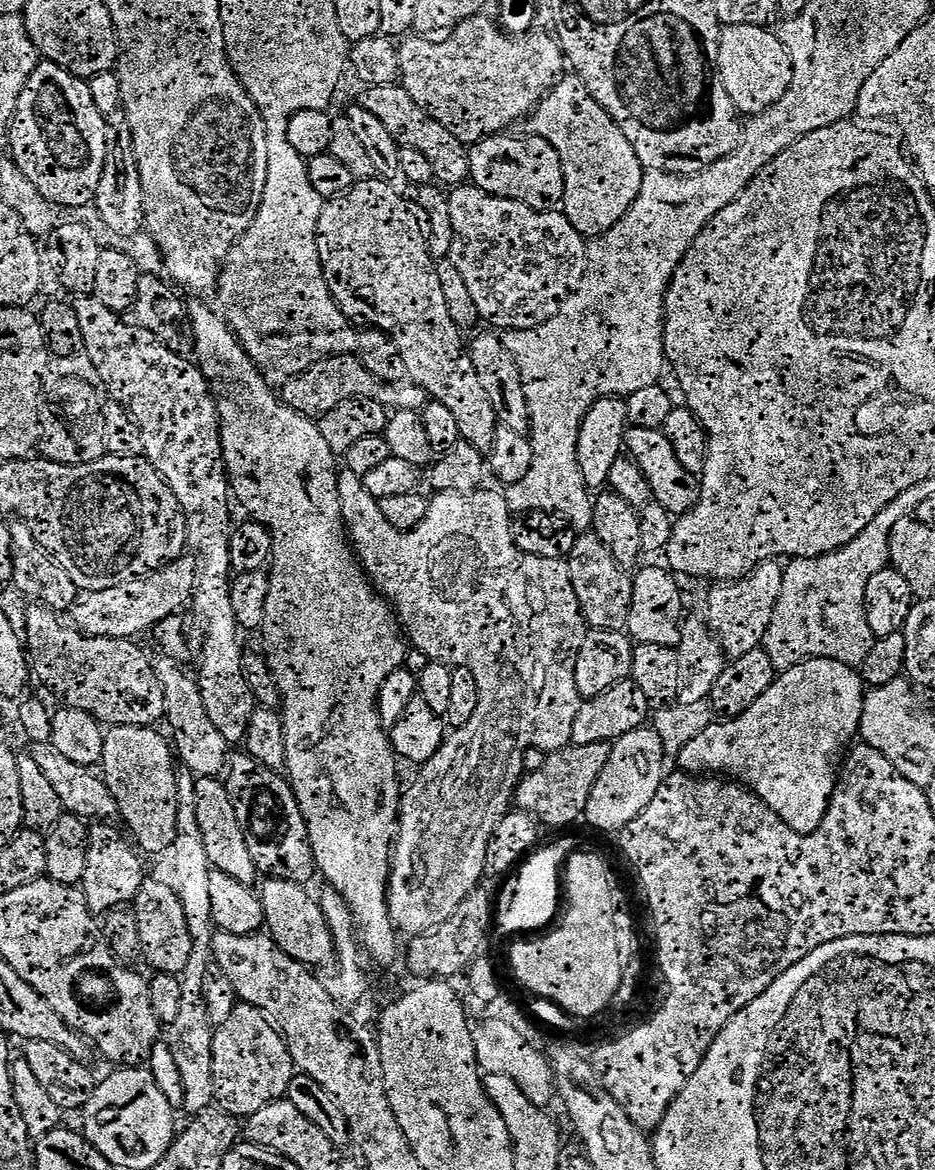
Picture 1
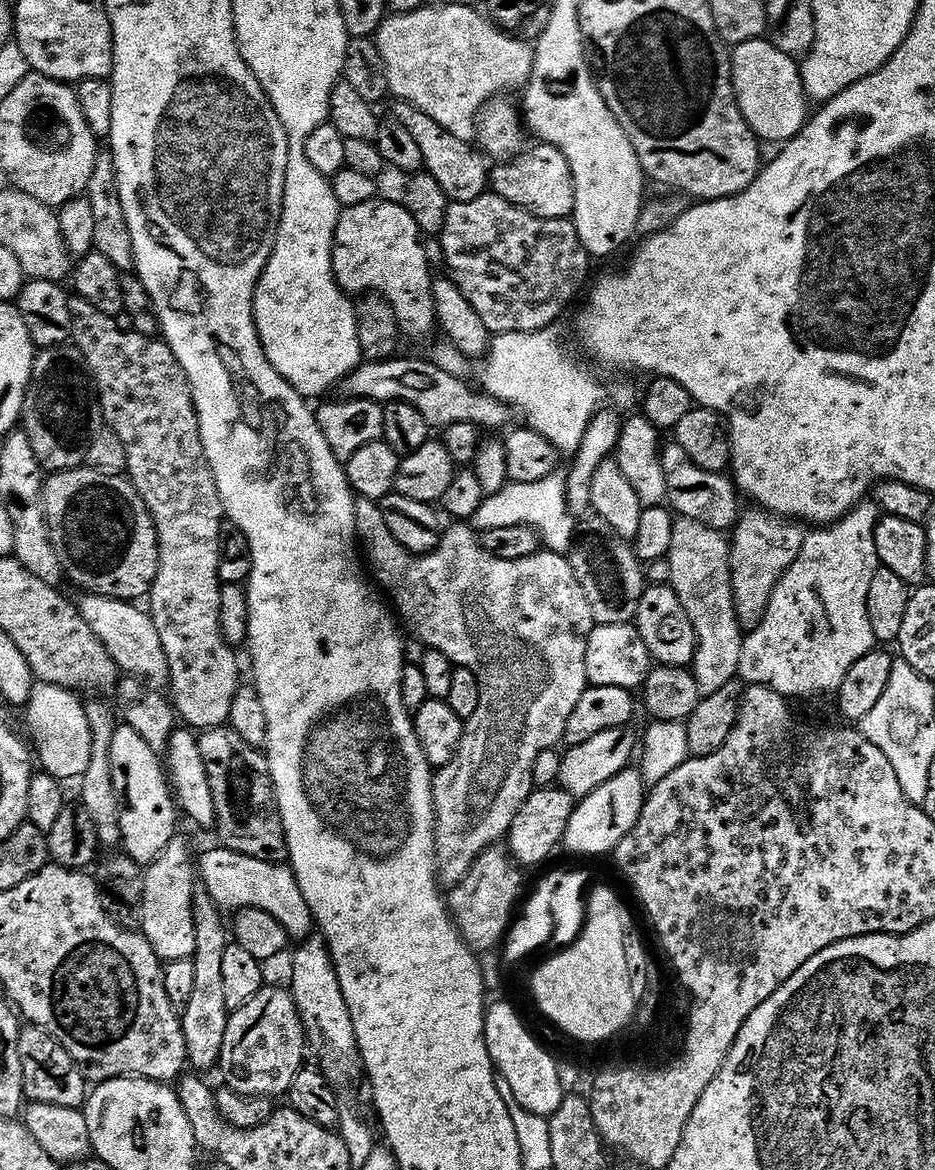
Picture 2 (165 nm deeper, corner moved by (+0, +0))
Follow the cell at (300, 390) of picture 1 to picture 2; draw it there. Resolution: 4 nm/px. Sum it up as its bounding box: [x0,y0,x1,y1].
[342,358,513,430]

